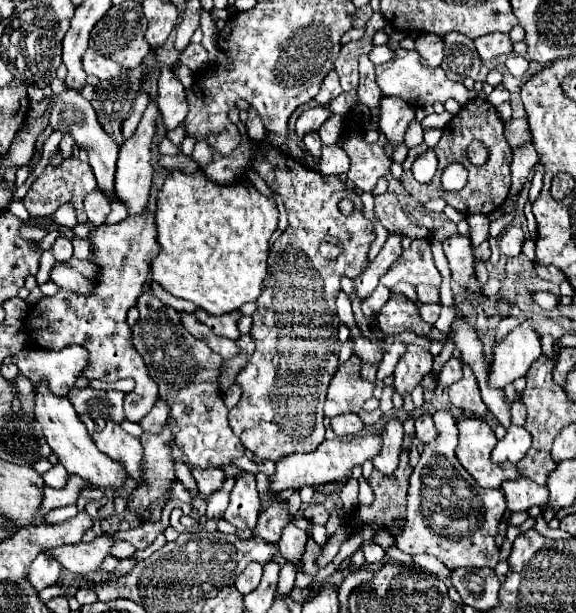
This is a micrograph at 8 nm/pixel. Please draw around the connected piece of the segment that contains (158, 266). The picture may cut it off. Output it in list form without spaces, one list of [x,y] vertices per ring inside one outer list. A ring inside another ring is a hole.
[[[172,170],[158,196],[156,222],[158,222],[158,242],[162,250],[152,260],[152,280],[158,282],[172,296],[198,304],[202,310],[196,312],[196,318],[204,322],[216,336],[238,340],[240,332],[236,328],[236,322],[242,314],[232,310],[238,310],[246,302],[256,302],[262,292],[262,280],[266,278],[268,272],[266,268],[266,258],[270,252],[268,240],[272,232],[278,228],[276,202],[260,194],[246,178],[240,178],[230,186],[226,184],[218,186],[216,182],[210,182],[206,174],[202,174],[202,170],[194,174]]]

